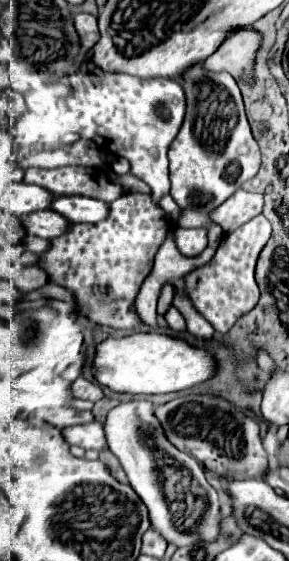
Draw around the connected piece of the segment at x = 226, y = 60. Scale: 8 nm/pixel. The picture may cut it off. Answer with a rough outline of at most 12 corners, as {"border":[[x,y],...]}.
{"border":[[232,32],[204,60],[212,72],[250,78],[262,36]]}

